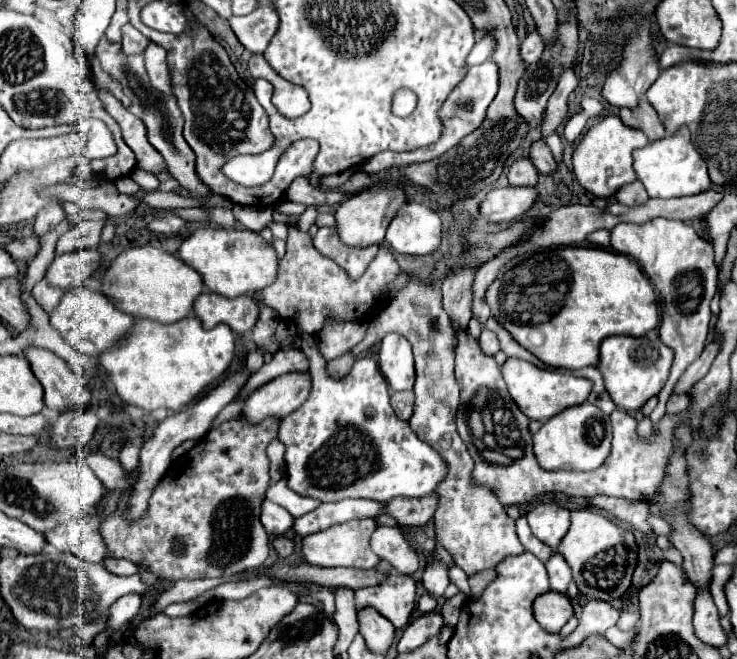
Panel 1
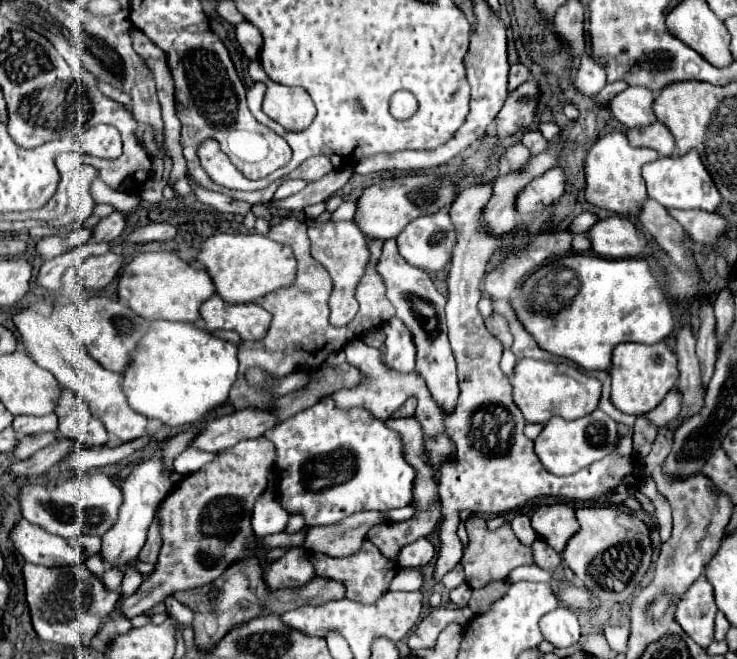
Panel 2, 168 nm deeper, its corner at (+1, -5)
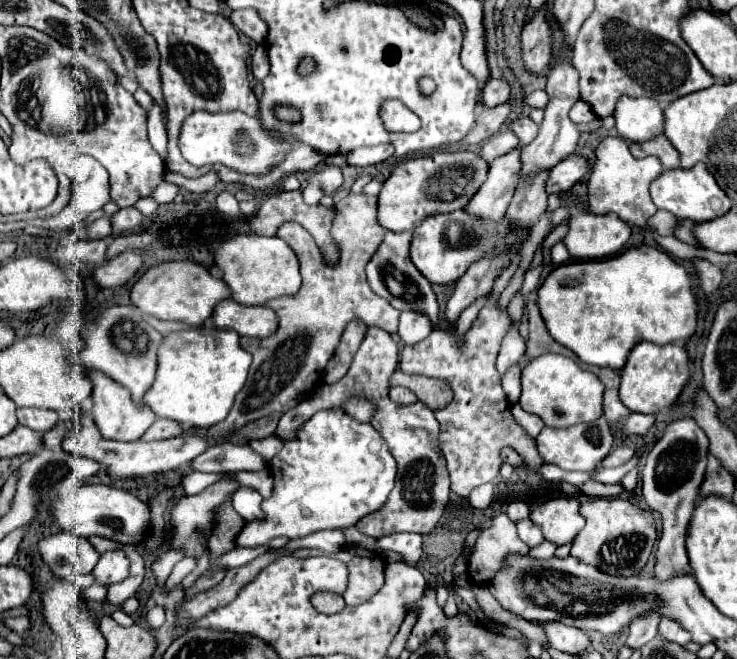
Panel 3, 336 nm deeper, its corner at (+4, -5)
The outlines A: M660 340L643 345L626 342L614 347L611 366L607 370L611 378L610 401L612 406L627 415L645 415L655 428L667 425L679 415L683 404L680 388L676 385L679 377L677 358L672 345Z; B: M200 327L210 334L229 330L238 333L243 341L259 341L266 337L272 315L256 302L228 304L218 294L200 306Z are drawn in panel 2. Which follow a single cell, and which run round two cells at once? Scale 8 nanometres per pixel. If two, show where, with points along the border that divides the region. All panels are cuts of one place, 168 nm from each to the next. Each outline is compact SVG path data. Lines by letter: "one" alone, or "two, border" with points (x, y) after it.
A: two, border (676, 385), (654, 408), (644, 413)
B: one

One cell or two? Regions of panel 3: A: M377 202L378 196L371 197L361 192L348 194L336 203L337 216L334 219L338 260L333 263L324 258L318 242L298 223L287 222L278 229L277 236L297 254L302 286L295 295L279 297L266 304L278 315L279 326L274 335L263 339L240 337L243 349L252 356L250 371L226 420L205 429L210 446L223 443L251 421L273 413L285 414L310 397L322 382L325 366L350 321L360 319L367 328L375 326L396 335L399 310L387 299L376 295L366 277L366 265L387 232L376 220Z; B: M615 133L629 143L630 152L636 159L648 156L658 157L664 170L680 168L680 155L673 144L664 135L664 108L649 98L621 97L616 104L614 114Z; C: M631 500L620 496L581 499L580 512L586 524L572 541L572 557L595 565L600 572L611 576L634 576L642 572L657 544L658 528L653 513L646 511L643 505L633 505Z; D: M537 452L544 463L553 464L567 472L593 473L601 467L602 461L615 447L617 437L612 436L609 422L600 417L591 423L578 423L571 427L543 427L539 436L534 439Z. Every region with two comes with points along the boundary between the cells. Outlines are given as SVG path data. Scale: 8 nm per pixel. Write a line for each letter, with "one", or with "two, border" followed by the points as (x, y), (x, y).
A: one
B: two, border (663, 134), (658, 134), (642, 142), (629, 143)
C: one
D: one

